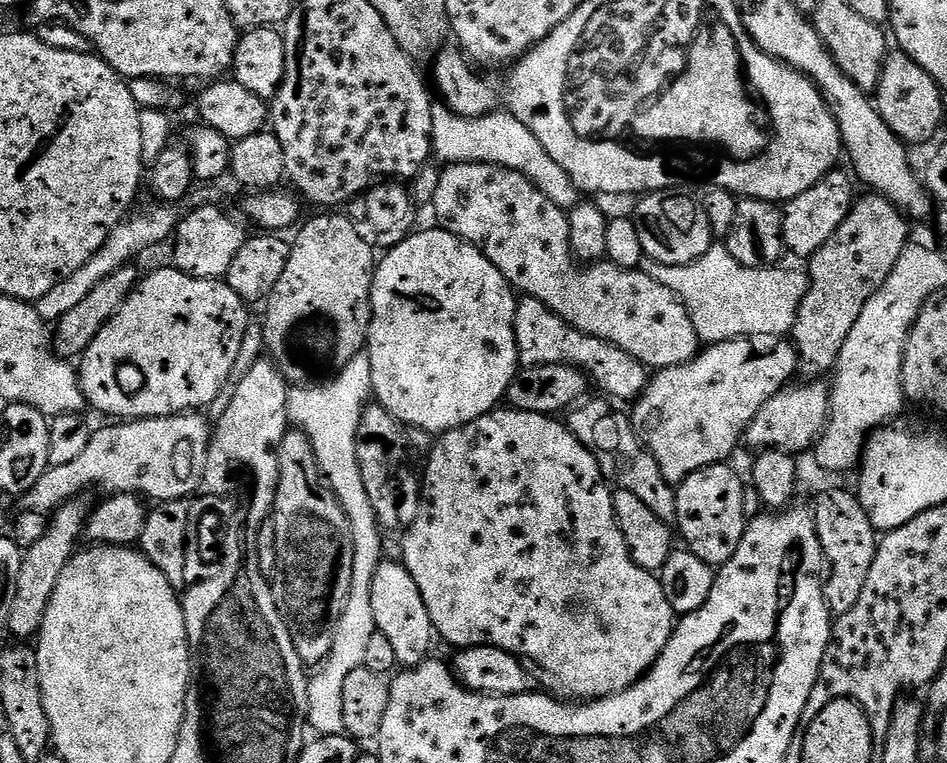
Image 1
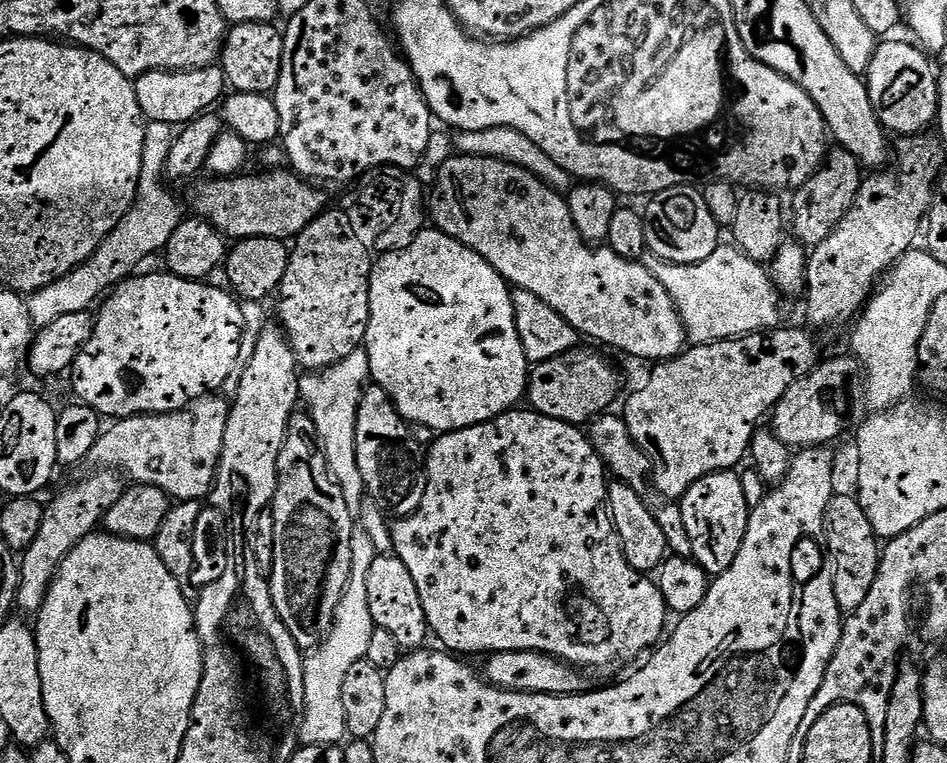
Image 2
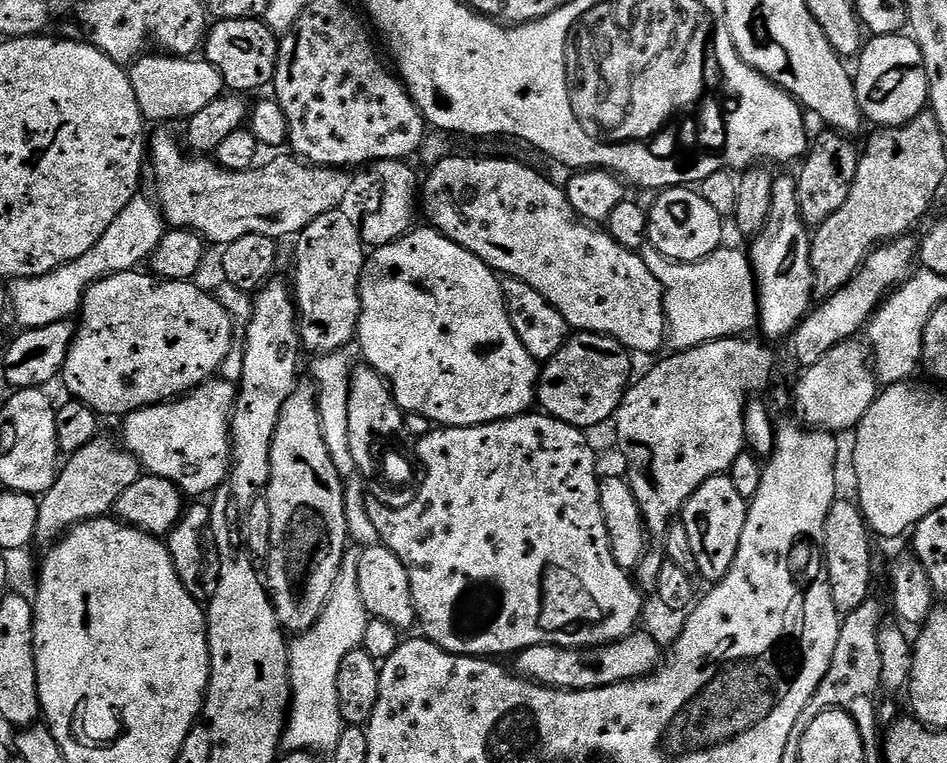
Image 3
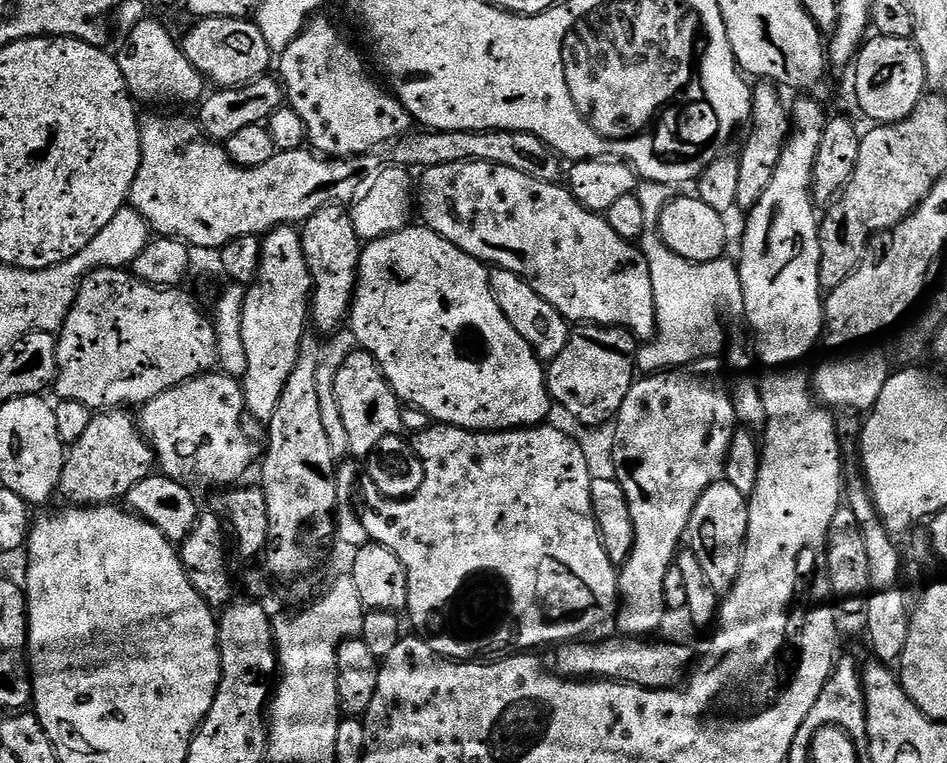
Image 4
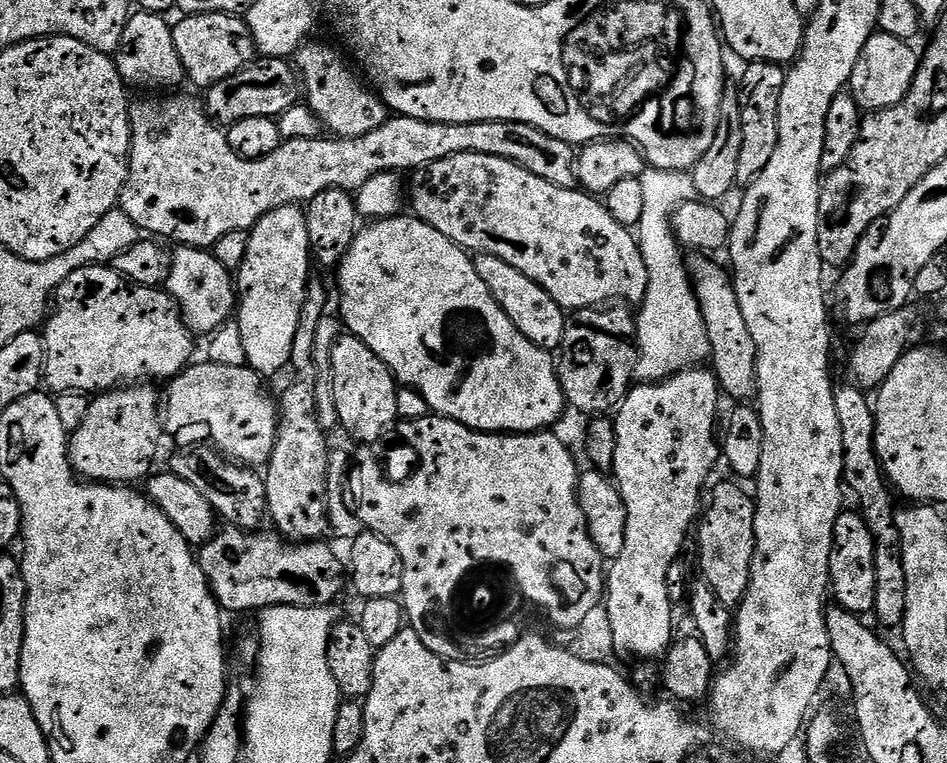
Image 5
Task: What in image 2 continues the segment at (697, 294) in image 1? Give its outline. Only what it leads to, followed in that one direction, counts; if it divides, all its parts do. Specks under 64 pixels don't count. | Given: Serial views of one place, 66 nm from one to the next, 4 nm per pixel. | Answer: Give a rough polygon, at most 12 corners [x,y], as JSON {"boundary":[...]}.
{"boundary":[[721,246],[647,261],[684,335],[711,344],[781,323],[763,263]]}

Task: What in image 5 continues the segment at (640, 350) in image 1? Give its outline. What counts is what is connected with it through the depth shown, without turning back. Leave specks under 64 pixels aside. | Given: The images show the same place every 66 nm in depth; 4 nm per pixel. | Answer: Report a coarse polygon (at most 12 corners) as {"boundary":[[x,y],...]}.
{"boundary":[[490,154],[417,168],[416,219],[561,308],[643,304],[637,237]]}

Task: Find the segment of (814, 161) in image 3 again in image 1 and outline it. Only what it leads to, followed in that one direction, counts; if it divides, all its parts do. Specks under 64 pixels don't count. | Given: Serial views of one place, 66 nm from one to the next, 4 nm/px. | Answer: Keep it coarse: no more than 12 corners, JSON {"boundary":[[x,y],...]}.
{"boundary":[[833,171],[783,205],[791,255],[810,258],[854,203],[854,180]]}

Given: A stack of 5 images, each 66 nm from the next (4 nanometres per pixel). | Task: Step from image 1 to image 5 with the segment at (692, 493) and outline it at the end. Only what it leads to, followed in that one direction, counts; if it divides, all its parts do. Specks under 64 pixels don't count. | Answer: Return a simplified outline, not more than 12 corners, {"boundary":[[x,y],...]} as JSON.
{"boundary":[[711,485],[699,575],[730,606],[752,581],[756,501]]}

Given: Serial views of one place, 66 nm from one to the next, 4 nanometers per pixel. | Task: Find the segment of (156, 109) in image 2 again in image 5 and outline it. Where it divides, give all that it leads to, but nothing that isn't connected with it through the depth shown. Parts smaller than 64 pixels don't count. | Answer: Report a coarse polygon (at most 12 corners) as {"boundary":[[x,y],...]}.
{"boundary":[[135,11],[114,53],[134,88],[185,81],[171,23]]}

